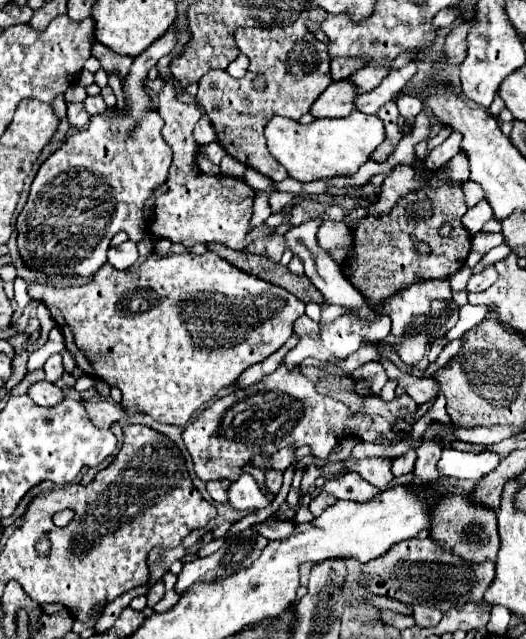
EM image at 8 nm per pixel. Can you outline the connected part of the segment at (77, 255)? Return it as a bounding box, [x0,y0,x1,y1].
[16,24,176,278]

